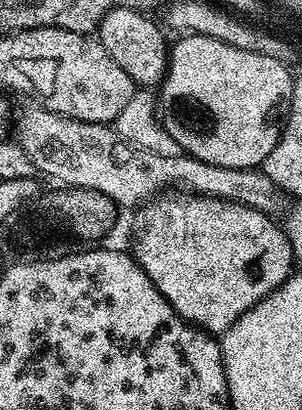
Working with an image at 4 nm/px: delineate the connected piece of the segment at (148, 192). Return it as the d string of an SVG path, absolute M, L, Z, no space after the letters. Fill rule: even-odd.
M37 107L26 108L30 109L16 117L17 143L28 151L28 159L32 159L35 170L59 181L59 186L100 191L117 206L129 211L137 210L139 205L154 200L163 191L219 197L225 201L235 201L246 193L246 177L242 177L242 169L216 167L189 155L161 158L126 141L109 124L88 123Z

